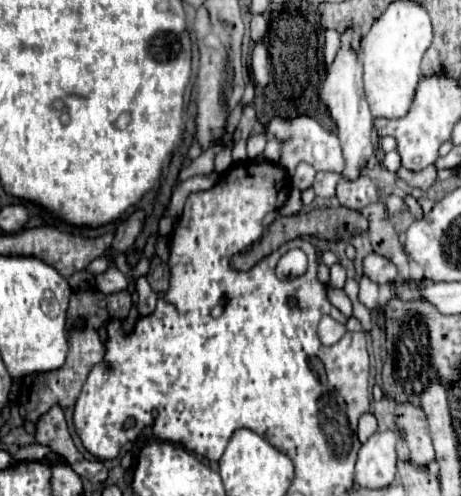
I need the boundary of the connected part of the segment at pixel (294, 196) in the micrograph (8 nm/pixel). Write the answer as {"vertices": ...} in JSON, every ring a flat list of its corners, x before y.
{"vertices":[[291,189,289,199,285,201,285,205,279,211,281,211,281,215,293,215,293,213,301,211,301,207,303,207,303,203,301,203,301,191,299,189]]}

